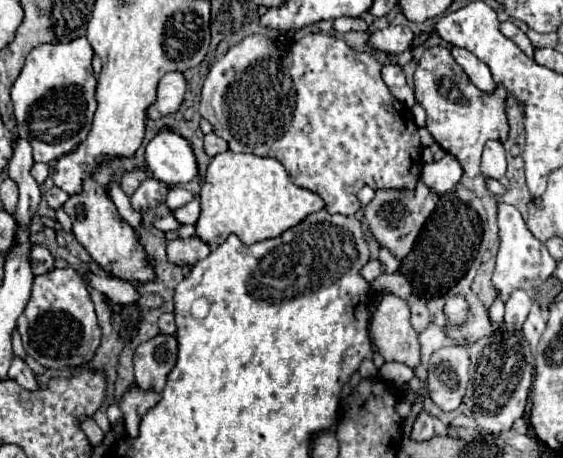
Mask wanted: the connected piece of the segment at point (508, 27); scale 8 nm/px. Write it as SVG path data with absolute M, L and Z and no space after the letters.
M503 22L503 24L501 24L501 32L503 32L507 38L511 38L515 44L525 44L525 40L527 40L527 36L521 34L521 30L519 30L513 22Z

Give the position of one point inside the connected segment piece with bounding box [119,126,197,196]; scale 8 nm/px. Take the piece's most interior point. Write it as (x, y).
(168, 157)

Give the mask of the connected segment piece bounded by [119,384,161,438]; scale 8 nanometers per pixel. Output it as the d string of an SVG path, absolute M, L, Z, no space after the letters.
M129 386L129 390L123 394L123 398L119 400L119 408L123 412L125 418L125 428L127 434L133 438L139 434L139 422L141 416L153 408L157 402L161 400L161 394L155 390L141 390L139 386Z

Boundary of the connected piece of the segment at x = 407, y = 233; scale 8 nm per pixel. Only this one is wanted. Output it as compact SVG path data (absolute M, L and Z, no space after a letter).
M423 180L417 182L415 190L377 190L375 198L365 206L365 220L381 248L387 248L393 256L403 260L411 252L425 220L435 210L437 200L439 194L425 186Z

